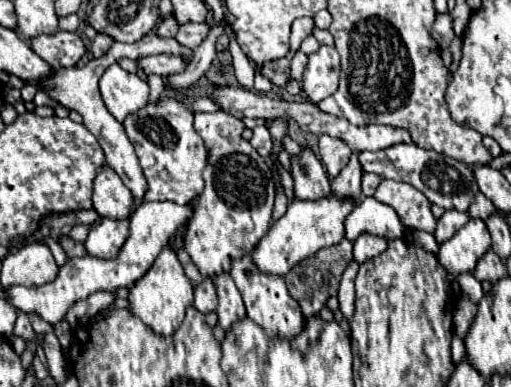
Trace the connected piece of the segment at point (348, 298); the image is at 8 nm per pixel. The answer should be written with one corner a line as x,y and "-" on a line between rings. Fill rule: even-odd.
351,261
342,275
338,290
339,309
343,313
345,319
350,321
354,314
355,303
355,289
354,280
357,275
359,264
355,261

